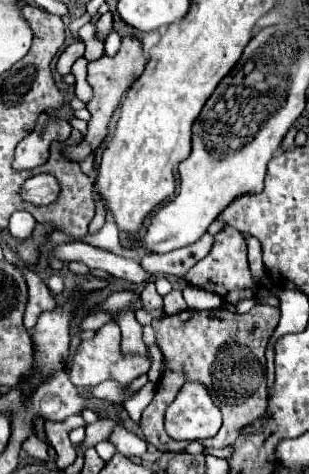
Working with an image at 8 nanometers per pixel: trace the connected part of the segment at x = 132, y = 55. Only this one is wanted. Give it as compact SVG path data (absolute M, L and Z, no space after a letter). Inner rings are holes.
M122 37L122 45L120 45L120 51L114 55L114 57L108 57L108 55L102 55L100 59L96 61L90 61L88 63L88 83L94 91L92 99L86 103L86 109L90 111L90 121L88 121L88 131L86 135L82 137L82 141L78 145L64 145L64 155L68 155L70 161L76 161L76 163L82 163L88 155L96 153L98 147L104 143L106 135L108 135L108 125L112 121L112 115L114 111L118 109L120 105L120 99L124 97L124 93L130 89L130 85L138 79L136 75L140 75L144 71L148 63L148 57L144 53L144 47L142 47L142 41L138 37Z

